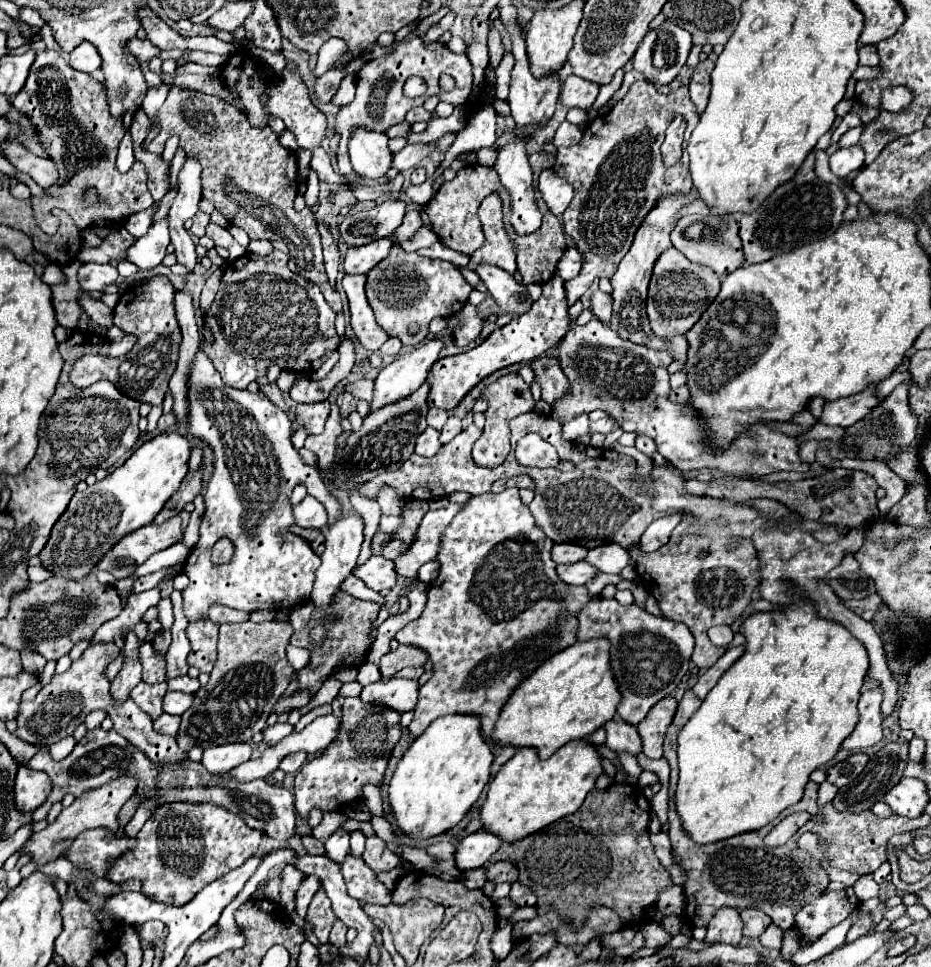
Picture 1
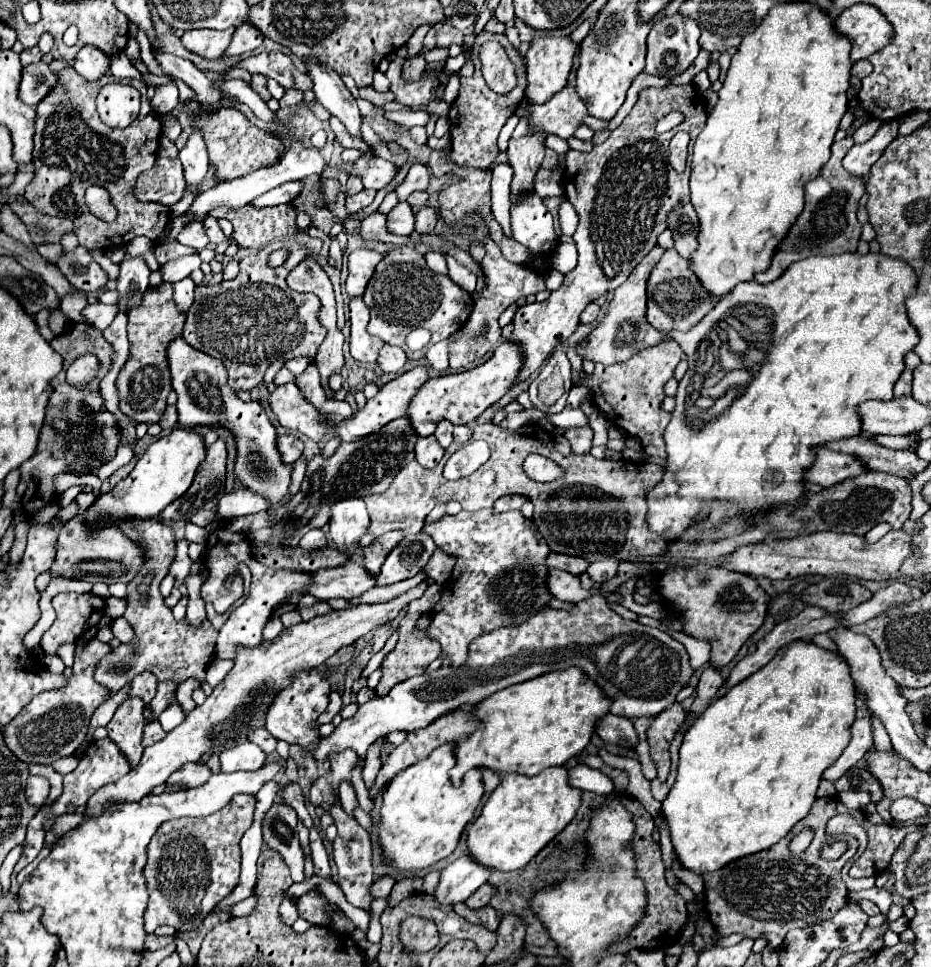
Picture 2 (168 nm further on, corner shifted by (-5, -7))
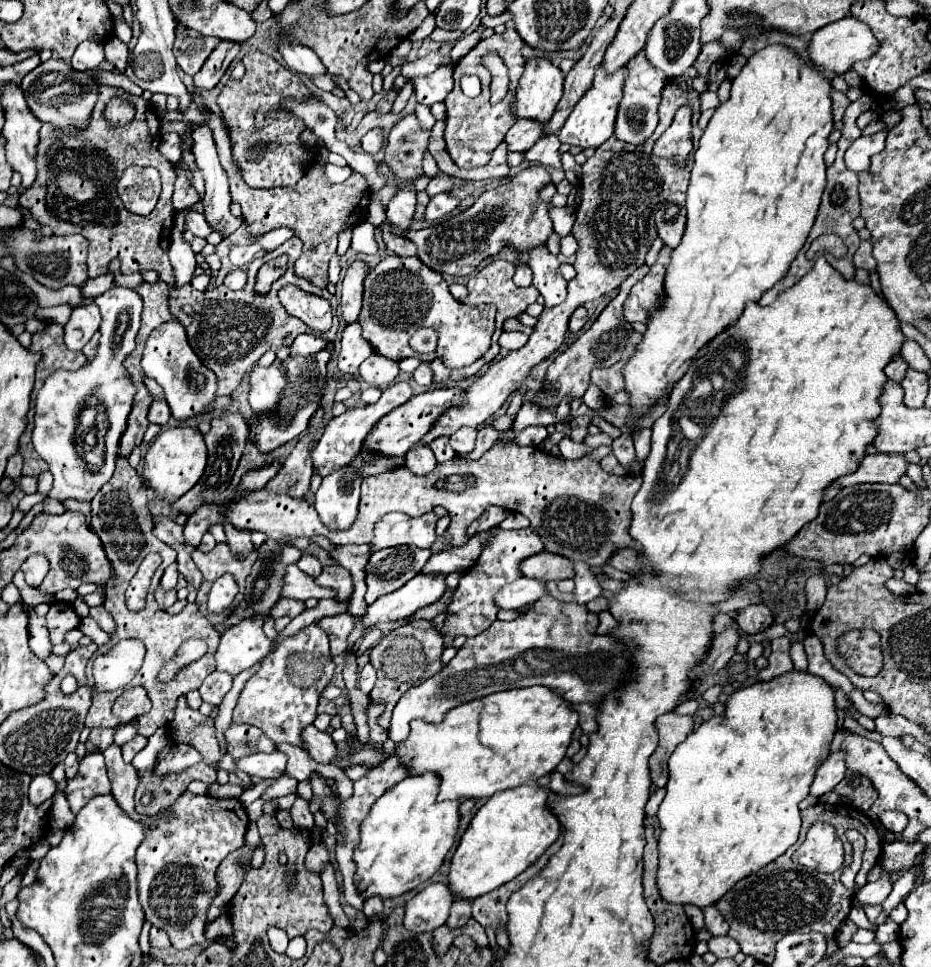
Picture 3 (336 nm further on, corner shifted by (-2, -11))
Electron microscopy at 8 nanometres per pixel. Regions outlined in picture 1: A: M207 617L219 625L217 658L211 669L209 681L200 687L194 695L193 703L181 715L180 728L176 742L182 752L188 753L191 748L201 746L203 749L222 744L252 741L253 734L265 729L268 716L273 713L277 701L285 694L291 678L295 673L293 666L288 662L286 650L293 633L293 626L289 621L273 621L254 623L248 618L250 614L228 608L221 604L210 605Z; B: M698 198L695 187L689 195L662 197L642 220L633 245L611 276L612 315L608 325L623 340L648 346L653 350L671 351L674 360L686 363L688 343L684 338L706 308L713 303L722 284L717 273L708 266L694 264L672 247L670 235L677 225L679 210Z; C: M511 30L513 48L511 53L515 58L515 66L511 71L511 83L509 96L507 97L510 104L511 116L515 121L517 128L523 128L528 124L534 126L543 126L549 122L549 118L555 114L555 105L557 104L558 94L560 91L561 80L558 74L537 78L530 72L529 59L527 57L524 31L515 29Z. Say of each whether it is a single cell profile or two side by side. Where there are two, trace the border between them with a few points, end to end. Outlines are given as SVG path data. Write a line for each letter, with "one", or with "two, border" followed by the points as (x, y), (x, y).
A: two, border (247, 620), (224, 622), (219, 625)
B: two, border (671, 247), (654, 262), (647, 286), (645, 312), (650, 329), (659, 338), (683, 335)
C: one

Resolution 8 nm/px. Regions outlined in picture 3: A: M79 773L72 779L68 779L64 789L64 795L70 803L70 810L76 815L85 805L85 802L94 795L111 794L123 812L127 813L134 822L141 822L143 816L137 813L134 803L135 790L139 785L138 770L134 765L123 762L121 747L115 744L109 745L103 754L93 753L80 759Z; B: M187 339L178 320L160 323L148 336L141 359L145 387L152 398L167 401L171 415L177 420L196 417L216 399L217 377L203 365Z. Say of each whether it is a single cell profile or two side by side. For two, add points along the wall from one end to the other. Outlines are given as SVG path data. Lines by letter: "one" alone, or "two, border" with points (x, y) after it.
A: two, border (103, 754), (106, 774), (110, 783), (110, 793)
B: two, border (144, 375), (152, 378), (161, 387), (164, 392), (164, 399)

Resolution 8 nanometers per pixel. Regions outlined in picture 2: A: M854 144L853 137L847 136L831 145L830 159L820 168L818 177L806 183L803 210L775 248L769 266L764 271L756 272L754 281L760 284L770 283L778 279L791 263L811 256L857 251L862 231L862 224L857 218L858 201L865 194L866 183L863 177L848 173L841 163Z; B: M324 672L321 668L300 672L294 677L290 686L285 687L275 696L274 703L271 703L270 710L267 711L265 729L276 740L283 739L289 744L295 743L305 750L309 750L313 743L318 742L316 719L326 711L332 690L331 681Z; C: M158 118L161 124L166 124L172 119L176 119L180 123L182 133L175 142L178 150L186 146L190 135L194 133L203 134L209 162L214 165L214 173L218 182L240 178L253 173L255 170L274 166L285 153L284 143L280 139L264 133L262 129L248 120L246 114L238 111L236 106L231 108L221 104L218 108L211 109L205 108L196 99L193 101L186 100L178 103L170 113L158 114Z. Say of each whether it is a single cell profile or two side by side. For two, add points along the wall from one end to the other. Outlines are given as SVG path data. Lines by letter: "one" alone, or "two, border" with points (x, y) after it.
A: one
B: one
C: one

